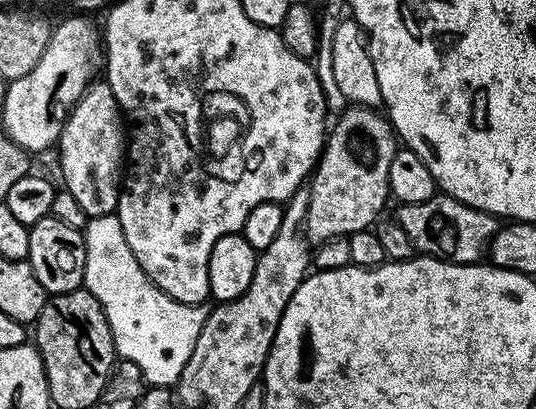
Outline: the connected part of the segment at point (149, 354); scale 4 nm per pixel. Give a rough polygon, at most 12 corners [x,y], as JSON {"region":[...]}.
{"region":[[117,215],[85,221],[84,288],[144,383],[176,385],[209,316],[139,266]]}

